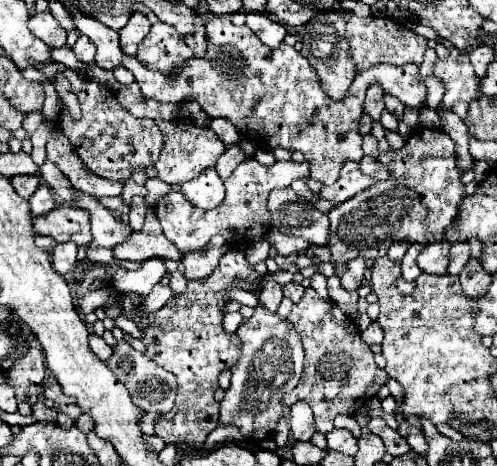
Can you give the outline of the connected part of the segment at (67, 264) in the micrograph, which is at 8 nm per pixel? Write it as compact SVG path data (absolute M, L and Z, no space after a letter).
M58 243L52 249L52 265L58 273L68 273L76 265L76 251L78 247L74 243Z

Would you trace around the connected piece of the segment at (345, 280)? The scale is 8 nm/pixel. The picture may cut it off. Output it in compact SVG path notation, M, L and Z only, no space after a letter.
M354 259L354 261L350 261L350 265L346 267L346 275L340 277L342 287L348 289L348 291L356 291L356 289L362 285L364 269L366 269L364 259Z

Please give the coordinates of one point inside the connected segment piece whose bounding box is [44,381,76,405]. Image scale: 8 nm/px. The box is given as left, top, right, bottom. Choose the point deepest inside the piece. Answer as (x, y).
(53, 391)

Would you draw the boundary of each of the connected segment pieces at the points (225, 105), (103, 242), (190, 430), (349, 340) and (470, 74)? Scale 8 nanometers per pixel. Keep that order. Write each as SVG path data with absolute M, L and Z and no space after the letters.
M64 5L64 9L74 19L74 27L86 35L96 45L94 63L102 69L114 69L118 65L134 73L144 97L158 99L164 103L180 103L186 97L194 97L200 107L214 119L230 119L242 133L244 139L264 145L268 149L284 147L288 151L302 151L306 161L312 163L312 179L324 185L334 183L340 177L340 169L346 161L360 163L362 133L358 131L358 121L362 117L364 91L372 81L378 81L382 89L398 97L406 107L422 109L426 105L426 85L418 73L418 65L410 63L404 67L374 65L374 69L360 71L346 93L346 101L330 101L320 85L310 63L290 45L282 43L278 49L266 49L246 25L236 27L228 17L210 17L206 23L208 53L202 59L190 59L182 65L176 81L146 69L136 57L122 53L118 43L118 33L102 25L100 21L88 17L74 5Z
M76 191L76 195L78 195L76 205L82 207L82 209L86 209L90 213L90 219L92 219L92 235L94 235L94 243L96 245L114 249L116 245L124 243L130 237L130 233L132 233L130 225L124 225L118 215L112 215L108 209L104 209L88 193Z
M230 251L230 253L226 253L226 257L222 257L218 269L214 269L214 273L210 273L210 277L206 277L202 281L188 281L184 293L174 295L160 311L146 315L148 325L142 329L142 343L146 347L144 355L148 359L156 361L166 371L174 373L176 379L178 379L176 405L174 405L172 411L162 413L158 423L156 423L156 435L164 443L184 443L190 449L200 449L204 439L208 437L208 433L214 431L214 427L218 425L218 403L214 401L214 391L218 389L218 377L224 369L234 367L236 361L240 359L238 335L236 333L226 333L224 327L222 327L224 305L226 305L226 301L230 301L226 293L230 289L238 287L238 281L246 283L246 289L258 291L262 279L264 279L264 275L256 273L256 269L246 261L242 251Z
M311 287L305 289L302 299L293 305L290 321L300 335L306 361L300 383L290 393L282 395L282 405L290 407L296 401L306 401L314 411L316 429L320 433L330 433L334 429L334 417L354 415L358 407L386 385L388 373L376 367L374 353L360 339L354 319L344 315L334 301L320 301Z
M462 51L458 59L440 59L434 67L434 75L438 75L446 85L442 105L446 109L452 109L460 119L464 119L468 115L470 101L480 97L478 77L468 59L468 53Z

